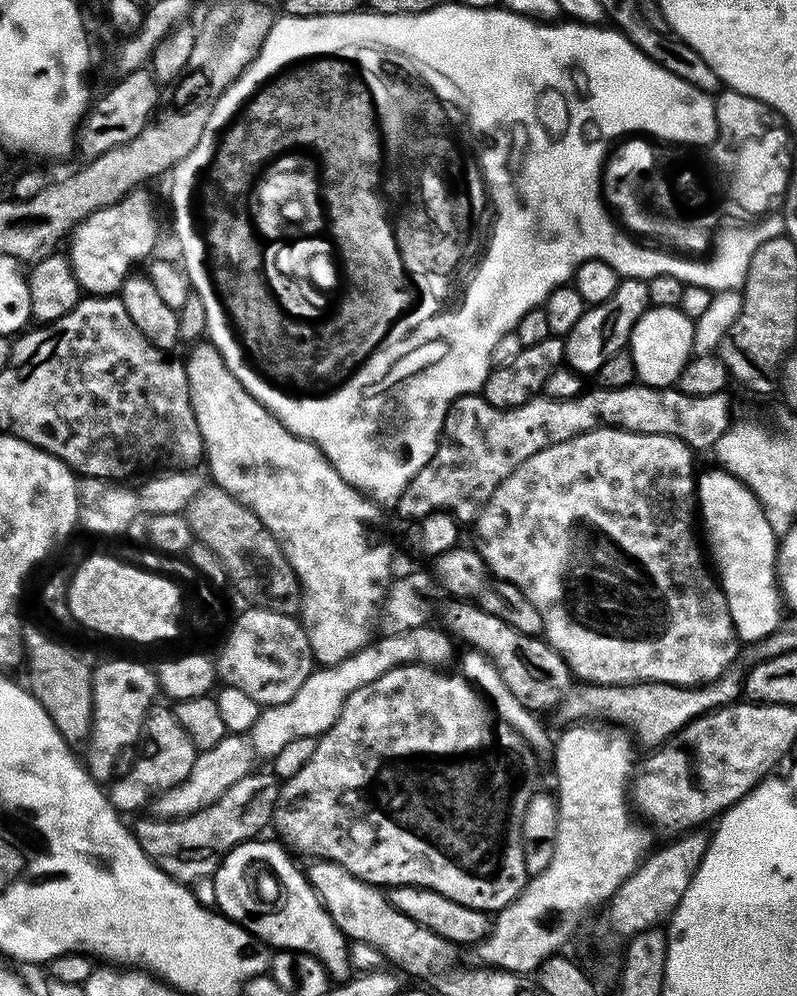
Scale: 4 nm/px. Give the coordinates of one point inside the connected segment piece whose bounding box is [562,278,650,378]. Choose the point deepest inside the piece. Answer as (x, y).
(603, 331)

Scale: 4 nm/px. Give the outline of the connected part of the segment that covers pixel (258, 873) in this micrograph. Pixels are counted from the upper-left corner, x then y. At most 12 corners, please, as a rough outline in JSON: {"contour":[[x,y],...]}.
{"contour":[[246,840],[210,880],[232,921],[347,977],[349,941],[287,852]]}

